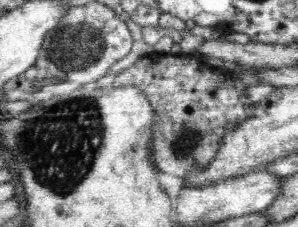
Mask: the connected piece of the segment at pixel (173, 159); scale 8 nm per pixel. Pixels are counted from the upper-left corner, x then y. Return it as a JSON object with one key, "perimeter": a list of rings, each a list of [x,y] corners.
{"perimeter":[[[152,52],[129,69],[121,71],[112,88],[138,86],[150,100],[154,110],[153,138],[150,154],[156,169],[186,179],[192,169],[208,167],[220,151],[222,139],[248,119],[248,97],[234,85],[235,76],[224,69],[200,63],[195,54],[164,54]]]}

